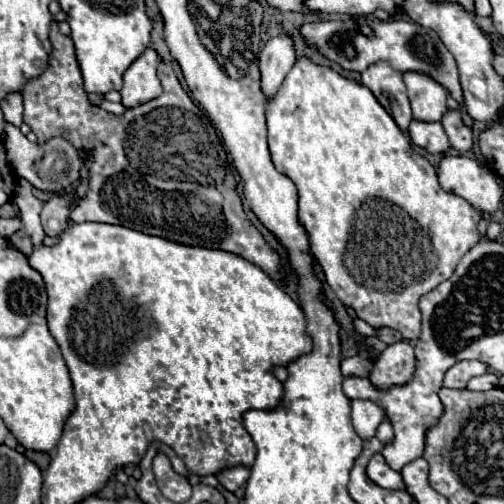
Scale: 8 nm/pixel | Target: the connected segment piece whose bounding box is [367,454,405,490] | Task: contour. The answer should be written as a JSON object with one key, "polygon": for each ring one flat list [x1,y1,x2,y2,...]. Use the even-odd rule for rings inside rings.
{"polygon":[[375,454,375,456,369,460,369,464,367,464,367,478,371,478,371,482,375,482,377,486,387,488,387,490,395,490,395,488,405,490,405,484,403,484,403,480,401,480,401,474,393,472,393,470,385,464,385,460,383,460,381,454]]}

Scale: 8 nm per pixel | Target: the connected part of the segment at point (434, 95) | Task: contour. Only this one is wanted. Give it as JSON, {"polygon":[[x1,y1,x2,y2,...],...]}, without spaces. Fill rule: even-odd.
{"polygon":[[405,72,403,80,407,84,413,118,423,122,441,120,447,112,447,90,423,72]]}

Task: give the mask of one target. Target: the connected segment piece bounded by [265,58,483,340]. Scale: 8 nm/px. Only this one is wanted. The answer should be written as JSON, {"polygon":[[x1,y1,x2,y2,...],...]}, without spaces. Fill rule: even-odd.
{"polygon":[[299,58,293,68,289,70,287,78,283,80,279,92,275,94,275,98,271,102,267,102,265,106,267,110,267,130,269,130,269,152,271,152,271,160,273,166,285,174,287,178,291,178,297,186,297,196,299,196,299,224,305,228,307,236,309,236,309,246,313,256,319,260,327,284,333,288,333,292,337,294,337,298,353,308,357,312,357,316,361,320,365,320,367,324,371,324,373,328,393,328,399,330,403,334,405,340,417,340,421,334,421,310,419,310,419,298,427,292,431,292,433,288,437,288,441,282,445,282,447,278,451,278,451,274,455,272,459,260,463,258,463,254,467,254,467,250,471,250,477,242,481,242,477,224,483,218,481,212,477,208,473,208,467,200,463,200,461,196,455,196,451,192,445,192,439,182,437,182,437,174,433,164,421,156,413,146,409,136,397,128,395,120,385,112,385,108,375,100,373,92,369,88,365,88,363,84,351,82,347,78,343,78,341,74,333,72,331,68,325,66,317,66,313,62,309,62,307,58]]}

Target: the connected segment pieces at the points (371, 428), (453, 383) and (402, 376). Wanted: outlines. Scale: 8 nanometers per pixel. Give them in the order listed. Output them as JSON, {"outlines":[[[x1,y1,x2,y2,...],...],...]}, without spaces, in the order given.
{"outlines":[[[353,400,353,410,351,410,351,420,353,420,353,428,355,432,365,440,371,438,379,426,379,422,383,422,387,418,383,406,379,406,377,402,369,402,369,400]],[[463,360,463,362,457,362,455,366,451,366,445,372,443,386,445,388,465,388,465,384,473,376,481,376,485,372,487,372,487,364,483,364,479,360]],[[395,342,381,352,371,372,371,384,377,390,389,390,393,386,405,386,415,374,415,354,409,342]]]}

